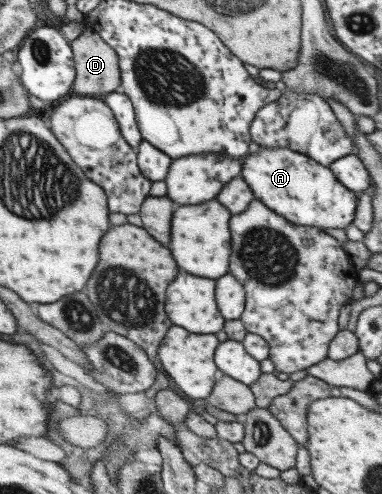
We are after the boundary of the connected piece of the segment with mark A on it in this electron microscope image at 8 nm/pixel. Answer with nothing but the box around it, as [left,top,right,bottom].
[239,148,357,230]

